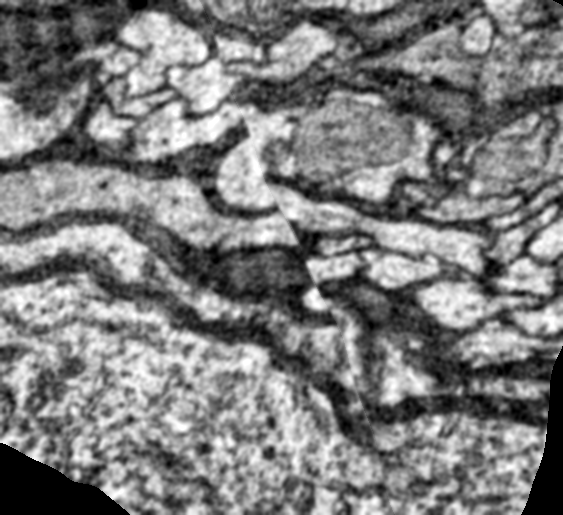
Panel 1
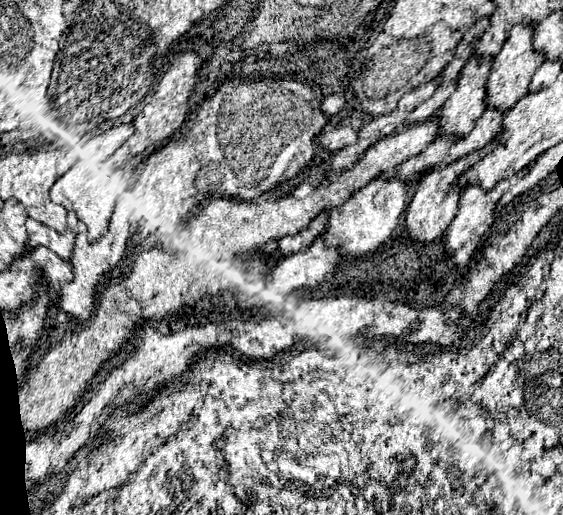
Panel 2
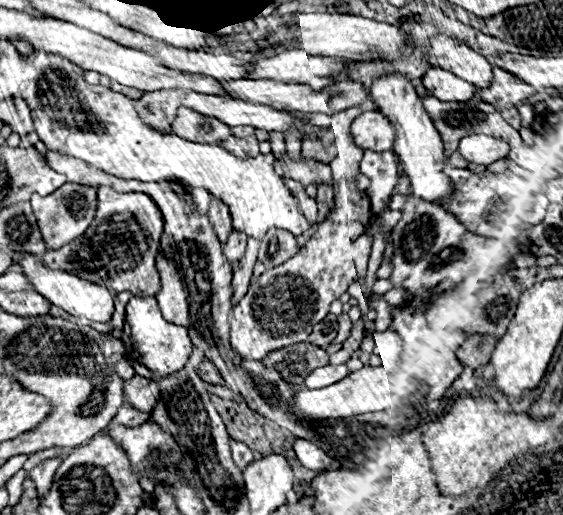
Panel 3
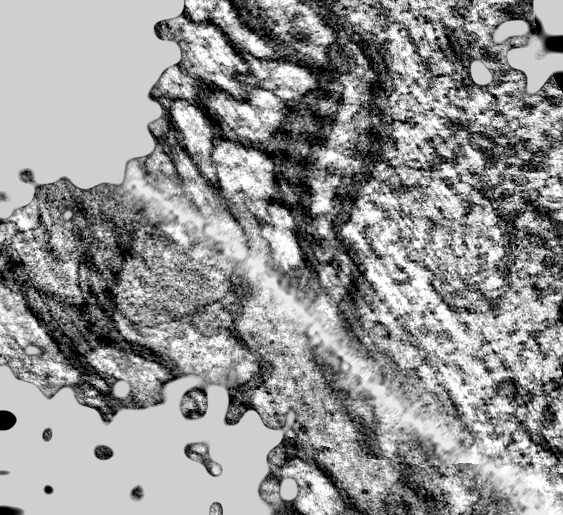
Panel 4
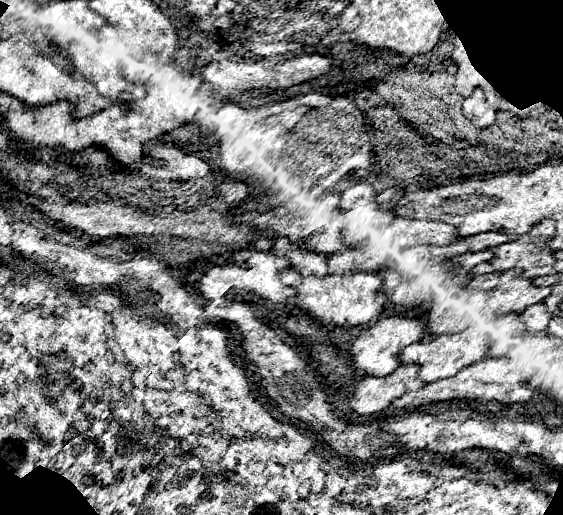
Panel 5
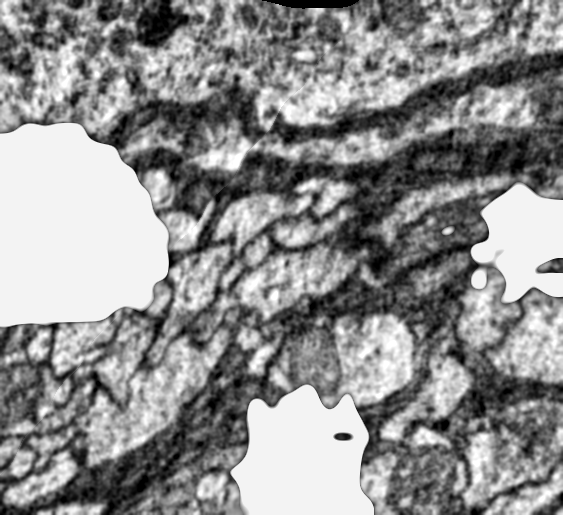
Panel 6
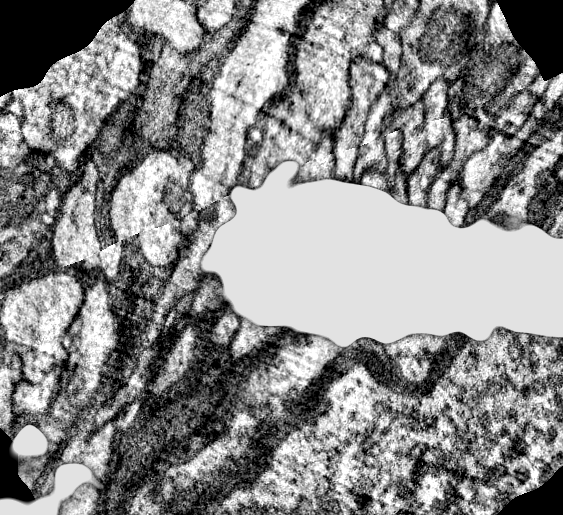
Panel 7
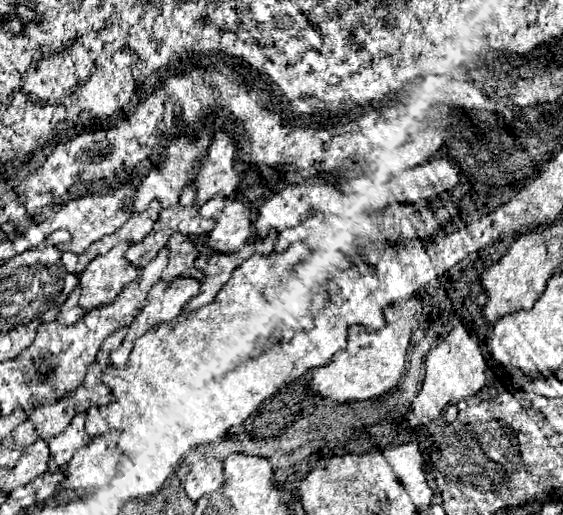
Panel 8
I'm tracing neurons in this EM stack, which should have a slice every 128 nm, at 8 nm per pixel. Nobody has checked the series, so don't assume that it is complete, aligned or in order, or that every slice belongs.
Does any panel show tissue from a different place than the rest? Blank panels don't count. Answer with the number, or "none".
3

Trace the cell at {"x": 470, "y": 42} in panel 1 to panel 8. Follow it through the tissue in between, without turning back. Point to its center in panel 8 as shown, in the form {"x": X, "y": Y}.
{"x": 206, "y": 476}

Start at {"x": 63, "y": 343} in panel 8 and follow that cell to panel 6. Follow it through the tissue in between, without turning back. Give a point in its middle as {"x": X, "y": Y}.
{"x": 14, "y": 397}

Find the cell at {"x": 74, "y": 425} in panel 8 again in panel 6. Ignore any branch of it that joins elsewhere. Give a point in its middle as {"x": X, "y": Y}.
{"x": 47, "y": 446}

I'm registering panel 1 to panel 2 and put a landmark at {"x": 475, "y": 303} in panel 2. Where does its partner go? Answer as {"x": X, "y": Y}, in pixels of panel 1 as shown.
{"x": 398, "y": 399}

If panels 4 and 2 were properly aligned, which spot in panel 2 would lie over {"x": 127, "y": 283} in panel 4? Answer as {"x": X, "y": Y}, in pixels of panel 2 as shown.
{"x": 248, "y": 96}

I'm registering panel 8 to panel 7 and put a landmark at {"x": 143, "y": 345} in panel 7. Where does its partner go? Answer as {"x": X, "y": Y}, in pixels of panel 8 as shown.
{"x": 463, "y": 248}

